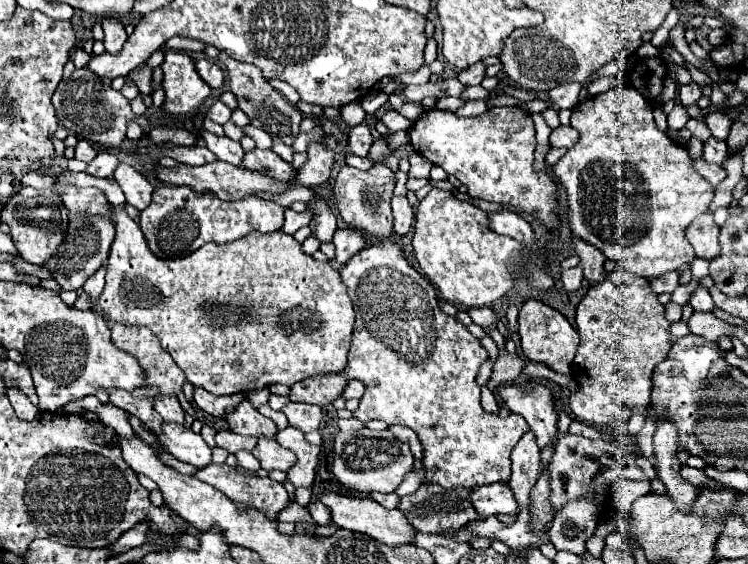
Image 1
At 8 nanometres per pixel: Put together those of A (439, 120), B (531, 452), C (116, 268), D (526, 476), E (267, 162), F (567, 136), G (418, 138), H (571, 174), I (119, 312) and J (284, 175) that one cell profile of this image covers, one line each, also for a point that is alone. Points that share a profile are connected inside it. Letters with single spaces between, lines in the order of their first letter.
A G
B D
C I
E J
F
H

